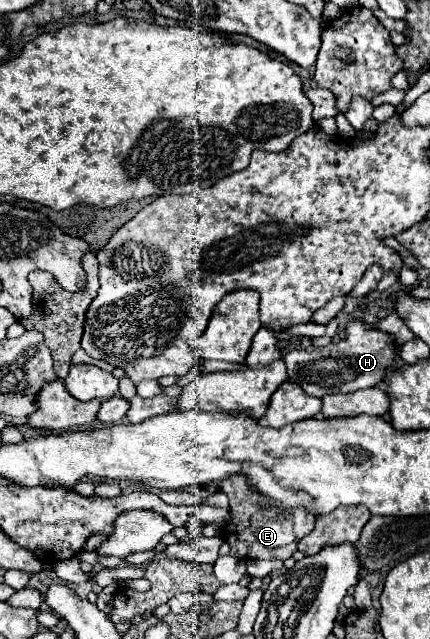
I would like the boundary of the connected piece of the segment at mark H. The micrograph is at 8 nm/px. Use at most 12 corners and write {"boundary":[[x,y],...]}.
{"boundary":[[363,319],[345,339],[291,349],[289,379],[325,397],[401,369],[393,335]]}

